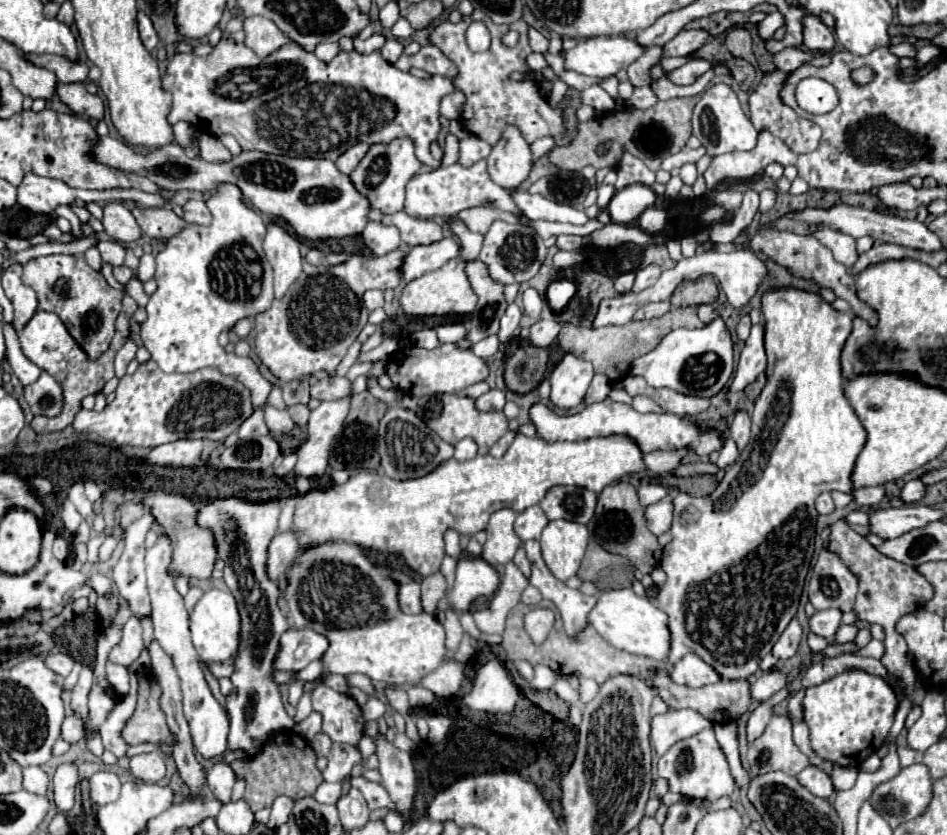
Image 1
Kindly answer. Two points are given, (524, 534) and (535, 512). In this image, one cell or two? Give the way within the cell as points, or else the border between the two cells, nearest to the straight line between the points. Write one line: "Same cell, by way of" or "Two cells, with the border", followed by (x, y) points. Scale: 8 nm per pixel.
Same cell, by way of (529, 522)

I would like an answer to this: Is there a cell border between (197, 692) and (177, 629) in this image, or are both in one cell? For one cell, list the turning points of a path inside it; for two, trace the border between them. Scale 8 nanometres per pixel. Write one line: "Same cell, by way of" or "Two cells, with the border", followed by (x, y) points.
Same cell, by way of (184, 661)

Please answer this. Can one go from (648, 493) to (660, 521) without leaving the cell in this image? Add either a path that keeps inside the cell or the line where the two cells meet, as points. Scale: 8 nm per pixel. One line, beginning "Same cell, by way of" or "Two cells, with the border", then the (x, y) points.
Two cells, with the border (645, 508), (648, 508), (650, 505), (653, 505), (654, 503), (658, 503), (658, 501), (661, 501), (662, 499), (664, 499), (664, 497), (670, 495)

